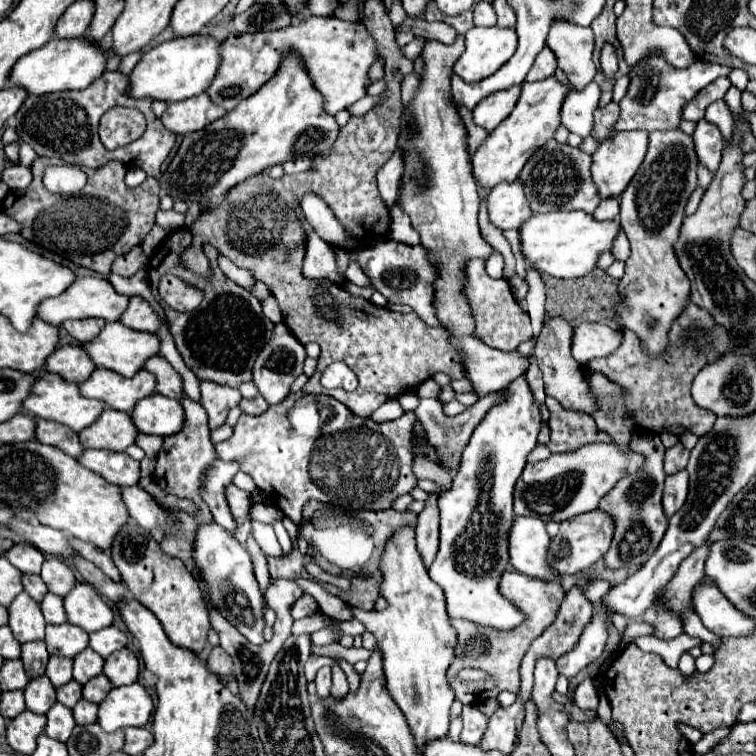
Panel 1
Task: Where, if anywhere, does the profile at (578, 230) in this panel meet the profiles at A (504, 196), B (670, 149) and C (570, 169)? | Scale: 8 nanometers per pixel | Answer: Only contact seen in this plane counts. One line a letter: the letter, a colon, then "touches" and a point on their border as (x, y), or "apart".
A: touches (525, 221)
B: touches (619, 223)
C: touches (565, 210)

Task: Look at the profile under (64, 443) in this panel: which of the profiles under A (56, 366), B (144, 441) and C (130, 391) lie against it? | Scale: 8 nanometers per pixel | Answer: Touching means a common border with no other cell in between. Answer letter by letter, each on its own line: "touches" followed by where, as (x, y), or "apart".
A: apart
B: apart
C: apart

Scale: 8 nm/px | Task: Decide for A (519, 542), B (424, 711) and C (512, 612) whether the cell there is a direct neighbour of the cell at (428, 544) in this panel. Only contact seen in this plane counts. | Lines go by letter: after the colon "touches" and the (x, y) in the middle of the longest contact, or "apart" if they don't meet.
A: apart
B: touches (418, 550)
C: touches (438, 530)

